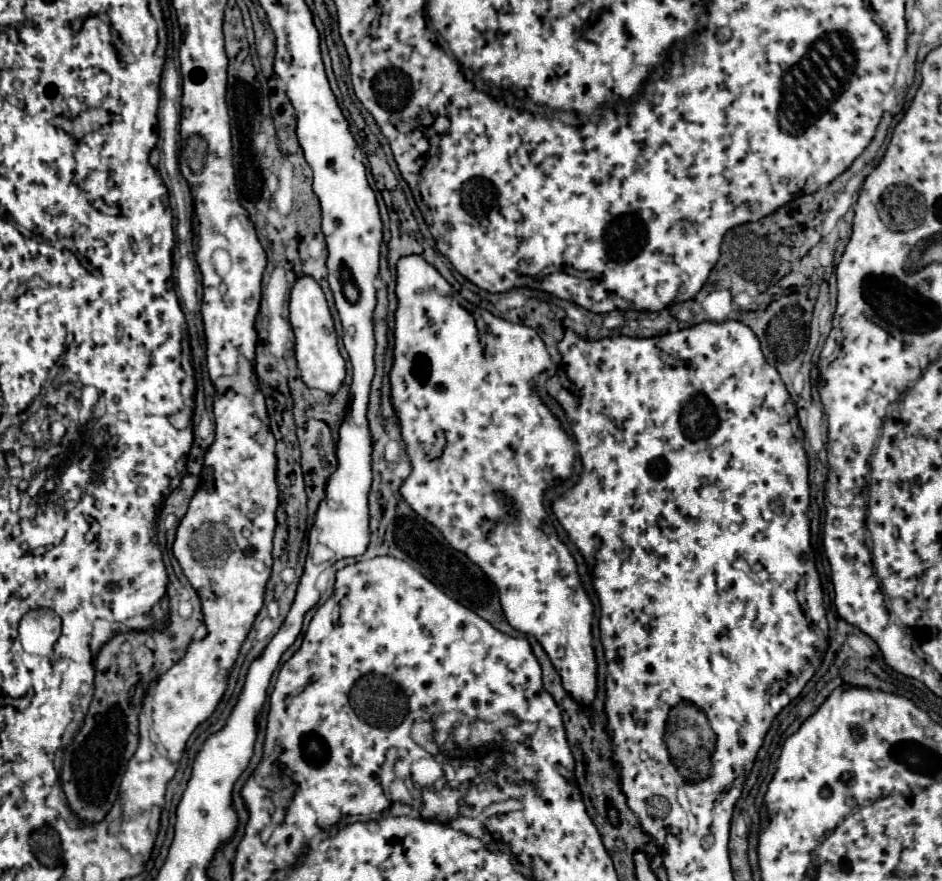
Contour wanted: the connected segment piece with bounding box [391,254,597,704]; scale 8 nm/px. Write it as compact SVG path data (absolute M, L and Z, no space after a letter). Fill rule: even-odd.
M411 254L411 256L403 256L399 260L399 264L397 264L397 300L399 300L399 306L395 312L395 350L393 350L395 362L391 368L391 388L393 388L393 406L395 406L399 422L401 422L403 440L407 444L407 456L411 458L411 466L413 466L411 476L401 486L401 496L407 500L407 504L419 516L423 516L427 522L431 522L435 528L439 528L443 532L443 536L447 538L447 542L455 550L467 554L467 558L471 562L475 562L495 582L495 586L499 588L499 594L501 594L501 604L503 604L503 612L505 612L507 622L515 630L529 634L529 636L535 636L541 642L541 646L545 648L545 652L549 654L557 672L561 674L565 690L577 702L591 704L595 698L595 672L597 672L595 652L591 646L593 604L581 586L573 556L569 554L567 546L555 534L553 524L549 520L549 514L543 508L543 492L549 486L553 486L557 478L569 478L571 466L575 460L573 444L571 444L569 436L561 430L559 420L549 412L549 408L537 396L531 394L531 388L529 388L529 382L551 366L549 352L547 352L543 340L537 336L537 332L525 324L513 324L509 320L493 316L487 310L481 310L481 308L477 308L477 322L475 322L475 306L469 304L465 298L461 298L453 290L453 286L431 264L427 264L421 256Z

